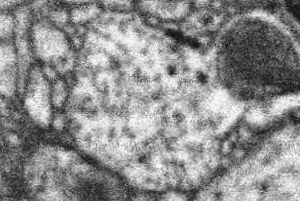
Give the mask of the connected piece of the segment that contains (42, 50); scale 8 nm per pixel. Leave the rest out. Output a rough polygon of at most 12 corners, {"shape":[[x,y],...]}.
{"shape":[[48,18],[30,28],[33,52],[59,78],[75,70],[77,52]]}

